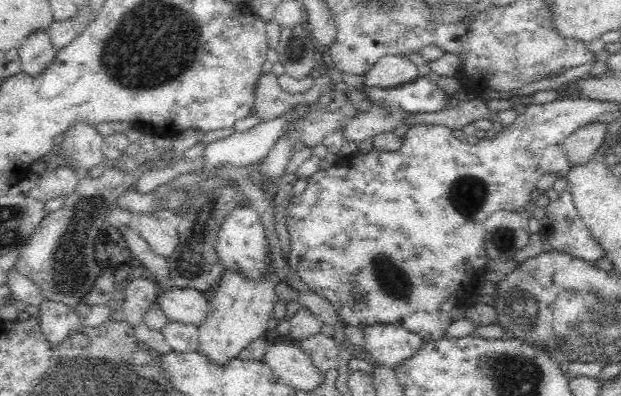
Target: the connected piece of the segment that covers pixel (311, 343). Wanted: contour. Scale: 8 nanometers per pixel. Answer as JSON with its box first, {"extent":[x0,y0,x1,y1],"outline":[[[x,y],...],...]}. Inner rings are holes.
{"extent":[298,334,339,374],"outline":[[[315,334],[299,341],[298,348],[309,356],[313,366],[320,368],[322,374],[329,372],[331,368],[339,367],[338,348],[332,337]]]}

